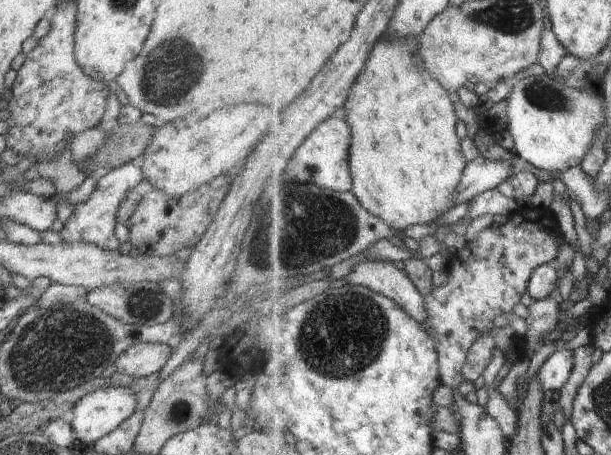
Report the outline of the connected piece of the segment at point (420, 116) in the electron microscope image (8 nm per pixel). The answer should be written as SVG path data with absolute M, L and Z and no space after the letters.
M385 35L383 39L380 39L379 43L376 43L375 51L372 51L371 59L368 59L366 70L356 81L356 85L354 85L352 93L350 93L350 99L345 105L347 115L345 119L352 127L352 147L350 152L352 175L355 179L354 195L360 199L360 203L363 203L366 209L372 211L372 215L384 219L386 223L389 223L398 231L406 231L408 227L416 227L416 225L430 225L436 219L440 219L442 215L446 215L450 211L450 207L456 203L458 189L460 189L464 172L471 160L471 156L464 153L463 140L460 139L460 135L456 131L456 124L459 119L458 115L456 115L452 97L450 97L450 91L432 75L432 71L428 71L424 59L418 55L418 45L420 45L418 37L392 39L390 35Z

